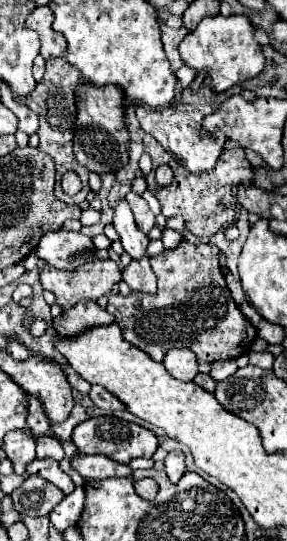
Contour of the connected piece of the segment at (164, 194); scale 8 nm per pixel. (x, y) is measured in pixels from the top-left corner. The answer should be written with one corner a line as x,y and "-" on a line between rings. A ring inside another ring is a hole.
144,135
144,149
152,157
152,165
154,165
152,173
146,175
146,183
148,183
148,189
158,197
164,217
182,215
186,221
186,231
190,231
196,237
210,237
218,229
222,229
234,221
236,205
238,205
238,199
236,199
238,185
252,183
252,175
254,175
252,165
248,163
242,147
224,149
222,155
218,157
218,163
214,165
214,169
204,171
202,175
190,175
180,163
174,163
174,159
170,159
170,153
164,151
152,135
-
158,165
170,165
174,171
174,181
166,187
158,187
154,181
154,169

